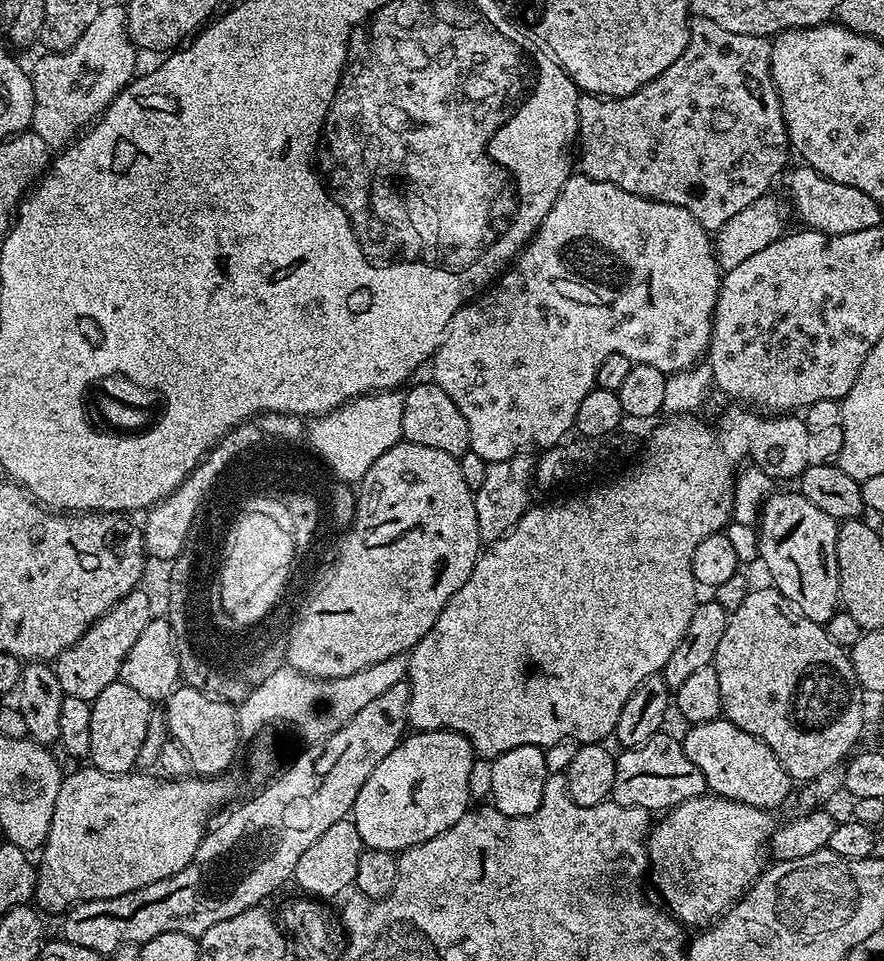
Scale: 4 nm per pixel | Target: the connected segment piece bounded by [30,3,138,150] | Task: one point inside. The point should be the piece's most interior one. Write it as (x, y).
(72, 89)

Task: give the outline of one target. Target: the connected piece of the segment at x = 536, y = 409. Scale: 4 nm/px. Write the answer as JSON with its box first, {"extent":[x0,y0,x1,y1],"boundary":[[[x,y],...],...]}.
{"extent":[430,174,722,464],"boundary":[[[573,174],[562,186],[554,206],[550,206],[550,214],[546,214],[535,236],[515,257],[511,267],[491,287],[456,311],[448,324],[448,331],[444,333],[443,342],[436,347],[436,353],[430,361],[431,379],[442,386],[458,410],[462,410],[462,418],[466,418],[466,430],[470,430],[468,446],[471,452],[478,454],[478,458],[493,464],[511,456],[555,448],[568,431],[573,431],[578,406],[582,398],[586,398],[586,394],[596,387],[598,366],[602,366],[609,354],[626,354],[633,357],[635,363],[654,366],[666,374],[691,369],[705,359],[712,338],[721,279],[722,269],[716,261],[713,237],[709,229],[702,227],[694,214],[690,214],[690,210],[682,210],[682,206],[670,206],[666,202],[647,200],[610,182],[598,182],[583,174]]]}

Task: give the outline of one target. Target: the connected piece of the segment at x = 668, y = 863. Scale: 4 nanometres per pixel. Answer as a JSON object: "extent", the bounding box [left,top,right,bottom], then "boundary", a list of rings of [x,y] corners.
{"extent":[648,794,774,930],"boundary":[[[705,794],[698,798],[690,798],[686,802],[679,804],[677,808],[669,808],[667,812],[663,813],[663,815],[657,819],[660,820],[657,824],[655,821],[655,823],[651,825],[648,833],[648,863],[650,865],[650,872],[651,875],[656,875],[656,888],[660,891],[661,896],[659,899],[663,901],[667,911],[675,916],[681,925],[687,926],[687,924],[689,924],[690,927],[696,928],[692,930],[703,930],[709,927],[713,922],[719,920],[725,912],[728,912],[741,898],[743,898],[748,887],[758,879],[760,873],[763,872],[766,867],[764,852],[766,856],[766,845],[771,841],[772,833],[774,831],[772,816],[773,813],[771,811],[762,808],[746,806],[742,802],[734,802],[733,800],[722,798],[721,796]]]}

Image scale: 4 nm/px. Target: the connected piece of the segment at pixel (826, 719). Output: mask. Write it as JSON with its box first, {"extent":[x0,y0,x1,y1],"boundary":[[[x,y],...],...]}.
{"extent":[714,587,865,782],"boundary":[[[767,587],[749,591],[746,602],[729,615],[722,642],[718,642],[714,667],[722,694],[720,710],[723,719],[734,722],[738,730],[746,730],[746,734],[766,742],[793,781],[807,782],[849,759],[864,728],[865,697],[854,674],[851,655],[830,642],[827,627],[806,618],[776,587]]]}

